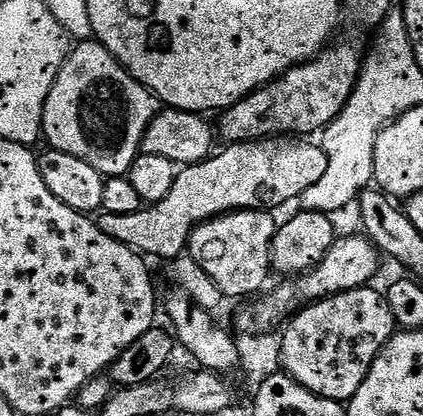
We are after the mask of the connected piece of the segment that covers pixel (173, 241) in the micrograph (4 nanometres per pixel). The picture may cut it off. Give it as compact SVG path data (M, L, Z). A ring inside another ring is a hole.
M286 135L266 137L263 141L226 144L222 153L214 152L199 163L184 166L178 172L175 187L171 187L167 199L154 205L146 204L131 215L111 215L102 212L96 218L96 223L103 235L111 235L111 239L123 243L128 249L135 249L149 259L162 257L166 263L172 262L186 252L189 236L204 221L221 217L224 213L239 213L243 209L277 211L280 205L285 205L288 201L296 202L303 195L303 191L315 187L315 183L319 183L319 179L323 179L327 171L327 155L324 148L313 141L316 140L306 139L301 135Z

